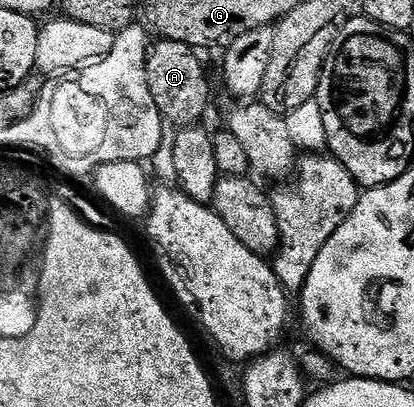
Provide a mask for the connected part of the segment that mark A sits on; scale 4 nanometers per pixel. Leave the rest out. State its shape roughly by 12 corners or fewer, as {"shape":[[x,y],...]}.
{"shape":[[161,38],[148,52],[146,85],[161,120],[199,124],[208,79],[196,56]]}

